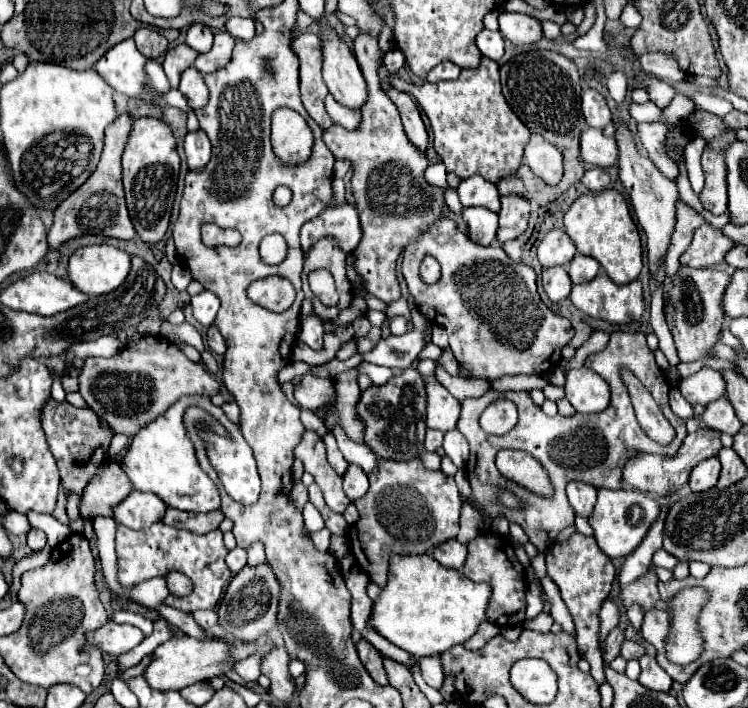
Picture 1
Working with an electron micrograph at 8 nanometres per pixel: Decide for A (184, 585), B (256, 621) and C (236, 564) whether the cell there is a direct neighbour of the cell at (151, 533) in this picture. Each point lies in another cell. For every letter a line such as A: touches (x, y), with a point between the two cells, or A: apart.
A: touches (186, 577)
B: touches (224, 591)
C: touches (227, 564)

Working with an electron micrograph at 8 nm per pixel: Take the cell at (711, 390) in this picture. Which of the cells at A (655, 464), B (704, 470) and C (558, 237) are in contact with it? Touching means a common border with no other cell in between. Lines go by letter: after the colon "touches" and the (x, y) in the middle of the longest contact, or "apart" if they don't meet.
A: apart
B: apart
C: apart

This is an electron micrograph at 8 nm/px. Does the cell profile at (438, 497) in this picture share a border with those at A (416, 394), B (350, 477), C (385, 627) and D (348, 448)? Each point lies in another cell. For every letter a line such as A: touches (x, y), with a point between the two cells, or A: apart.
A: touches (399, 460)
B: touches (367, 489)
C: touches (411, 554)
D: touches (377, 468)

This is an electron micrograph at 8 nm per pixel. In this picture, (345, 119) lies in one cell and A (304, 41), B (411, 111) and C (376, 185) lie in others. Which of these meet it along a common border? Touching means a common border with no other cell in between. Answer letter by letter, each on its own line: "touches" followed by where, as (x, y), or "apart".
A: touches (327, 111)
B: apart
C: touches (348, 128)

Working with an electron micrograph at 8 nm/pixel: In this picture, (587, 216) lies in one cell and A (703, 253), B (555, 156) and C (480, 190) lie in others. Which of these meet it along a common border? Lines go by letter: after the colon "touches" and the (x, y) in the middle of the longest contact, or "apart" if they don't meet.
A: apart
B: apart
C: apart

